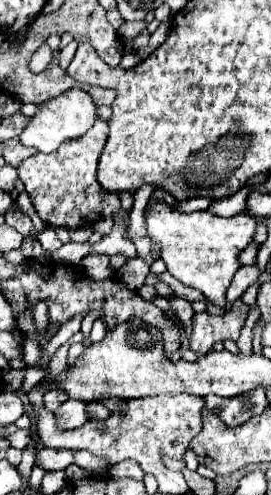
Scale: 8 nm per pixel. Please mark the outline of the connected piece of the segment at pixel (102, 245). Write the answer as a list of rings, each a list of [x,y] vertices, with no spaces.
[[[115,224],[108,236],[93,245],[92,252],[107,256],[124,256],[126,260],[136,258],[134,244],[126,238],[127,227],[126,224]]]

